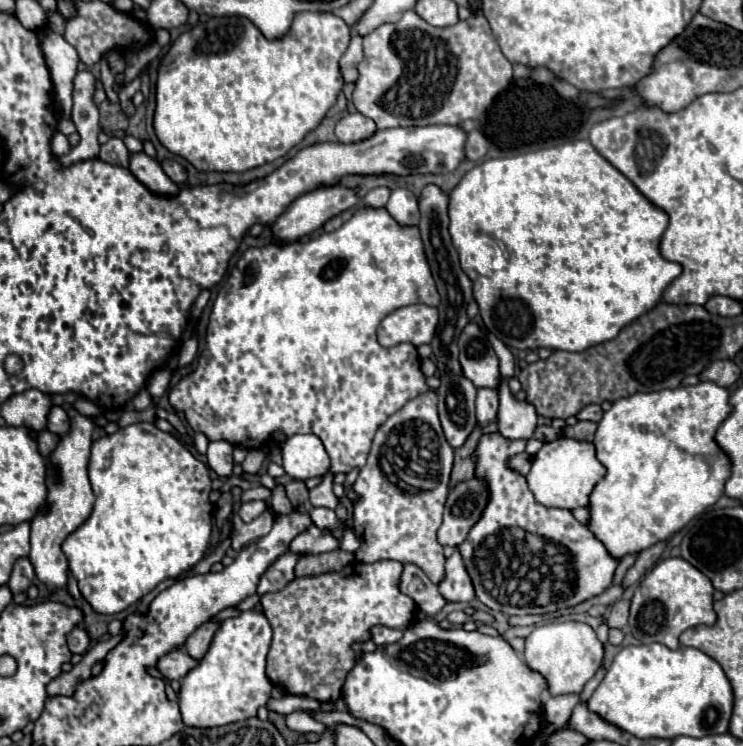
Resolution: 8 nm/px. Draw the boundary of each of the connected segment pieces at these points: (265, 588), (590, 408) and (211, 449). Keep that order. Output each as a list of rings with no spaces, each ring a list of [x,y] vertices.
[[[289,551],[285,553],[283,557],[279,557],[261,577],[259,581],[259,587],[257,587],[257,593],[259,595],[265,595],[265,593],[271,593],[271,591],[281,591],[289,581],[295,579],[293,575],[293,567],[295,563],[299,561],[299,553],[295,551]]]
[[[587,405],[583,411],[579,411],[577,419],[581,421],[593,421],[593,423],[599,423],[599,419],[603,417],[603,409],[601,405]]]
[[[209,441],[207,463],[219,477],[229,477],[233,471],[233,445],[229,441]]]

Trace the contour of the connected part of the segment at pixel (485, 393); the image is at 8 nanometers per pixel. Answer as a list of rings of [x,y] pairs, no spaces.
[[[481,387],[477,389],[477,421],[479,425],[487,425],[491,421],[497,421],[497,409],[499,409],[499,397],[495,389]]]

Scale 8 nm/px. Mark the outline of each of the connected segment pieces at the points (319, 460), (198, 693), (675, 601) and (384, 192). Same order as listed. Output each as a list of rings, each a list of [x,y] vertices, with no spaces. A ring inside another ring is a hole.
[[[293,435],[281,447],[283,469],[293,479],[309,479],[325,475],[329,469],[329,455],[317,435]]]
[[[261,609],[243,611],[237,617],[221,621],[205,657],[181,679],[179,709],[181,709],[183,723],[189,727],[219,727],[233,721],[255,717],[257,709],[269,701],[273,691],[273,685],[265,675],[265,657],[267,657],[269,645],[271,645],[271,625]]]
[[[681,557],[659,561],[635,589],[629,611],[629,631],[637,641],[663,643],[669,649],[679,647],[679,635],[695,625],[713,625],[713,585],[699,569]]]
[[[375,187],[363,197],[363,203],[367,203],[369,207],[385,207],[389,201],[389,195],[391,195],[389,187]]]

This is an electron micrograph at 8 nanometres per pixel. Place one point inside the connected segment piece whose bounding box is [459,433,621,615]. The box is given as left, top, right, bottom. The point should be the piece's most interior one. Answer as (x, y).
(512, 576)

